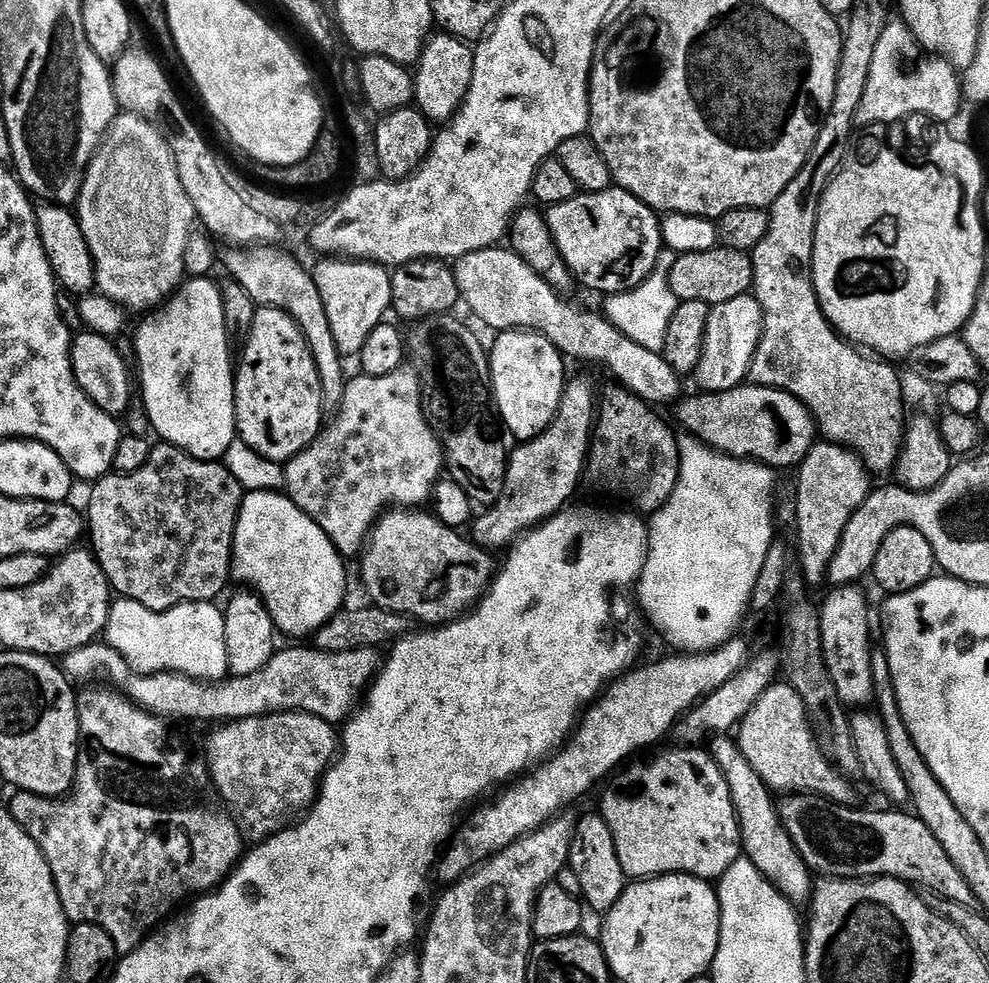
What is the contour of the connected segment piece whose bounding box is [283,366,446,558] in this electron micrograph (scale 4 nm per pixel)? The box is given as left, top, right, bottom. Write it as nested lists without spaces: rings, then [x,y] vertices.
[[[405,366],[394,370],[394,374],[382,374],[381,376],[365,376],[356,374],[356,377],[349,379],[344,386],[344,396],[341,404],[334,415],[331,417],[330,423],[317,436],[316,441],[308,448],[304,448],[296,457],[287,461],[283,465],[283,487],[288,495],[295,503],[306,513],[311,520],[318,522],[318,526],[322,526],[322,530],[330,538],[330,542],[334,542],[334,546],[340,552],[341,556],[351,558],[351,556],[359,557],[363,553],[368,537],[372,535],[377,521],[385,515],[389,510],[416,510],[424,504],[427,505],[432,499],[433,492],[436,491],[437,484],[440,483],[446,472],[446,457],[444,448],[440,445],[440,439],[436,436],[436,432],[428,425],[428,417],[424,415],[424,394],[422,391],[422,376],[419,371],[416,372],[411,366]]]

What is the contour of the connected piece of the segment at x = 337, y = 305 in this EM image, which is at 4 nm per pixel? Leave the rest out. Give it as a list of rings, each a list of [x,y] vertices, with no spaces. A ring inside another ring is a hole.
[[[324,258],[311,273],[329,319],[330,333],[341,357],[359,357],[374,326],[385,323],[392,306],[392,272],[383,264],[347,258]]]

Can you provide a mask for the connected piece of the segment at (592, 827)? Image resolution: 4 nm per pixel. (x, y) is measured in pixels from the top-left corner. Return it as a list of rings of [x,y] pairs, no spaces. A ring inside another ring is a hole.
[[[603,815],[584,816],[577,822],[576,828],[571,829],[567,867],[572,868],[580,888],[584,891],[582,900],[599,914],[606,914],[612,909],[623,894],[626,887],[626,877],[622,870],[622,862],[618,862],[618,852],[614,850],[614,838],[610,834],[610,826],[606,823]]]

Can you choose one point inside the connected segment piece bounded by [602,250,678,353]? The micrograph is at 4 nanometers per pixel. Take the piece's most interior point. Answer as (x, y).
(641, 314)

